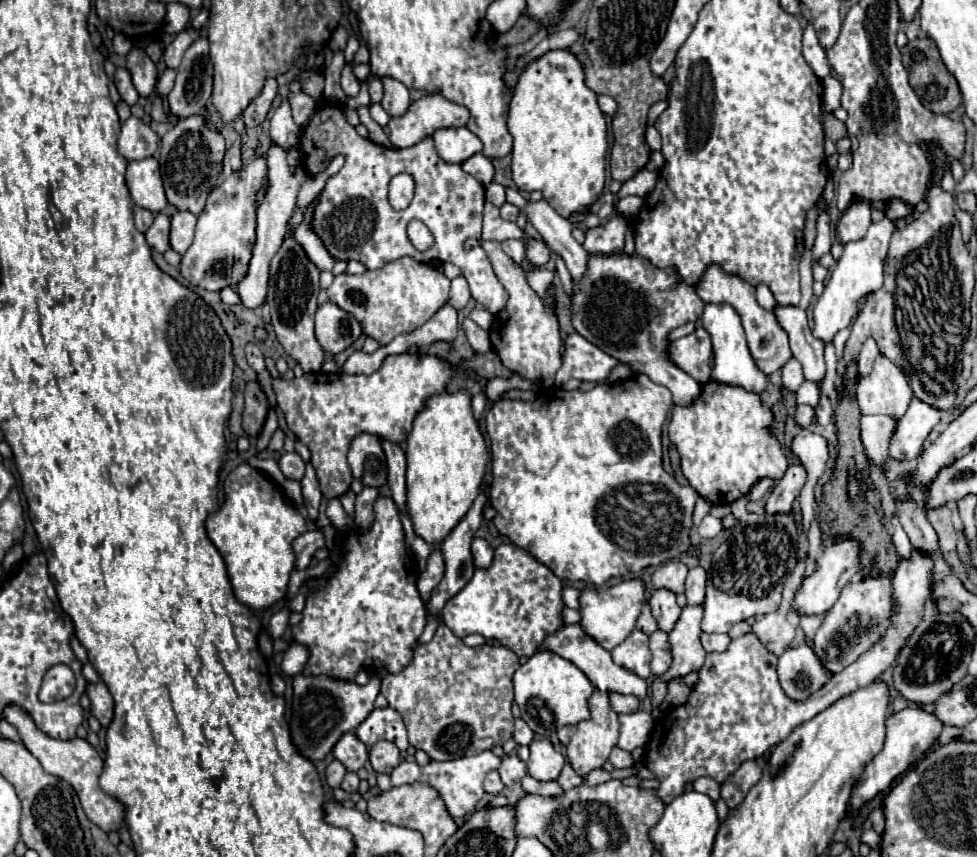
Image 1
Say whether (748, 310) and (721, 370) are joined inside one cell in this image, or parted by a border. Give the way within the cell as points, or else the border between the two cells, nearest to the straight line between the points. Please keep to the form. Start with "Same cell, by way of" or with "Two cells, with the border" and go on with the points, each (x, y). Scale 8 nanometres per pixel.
Two cells, with the border (705, 304), (730, 305), (738, 313), (745, 331), (750, 353), (754, 358), (754, 363), (756, 363), (756, 367), (760, 371), (769, 376)

